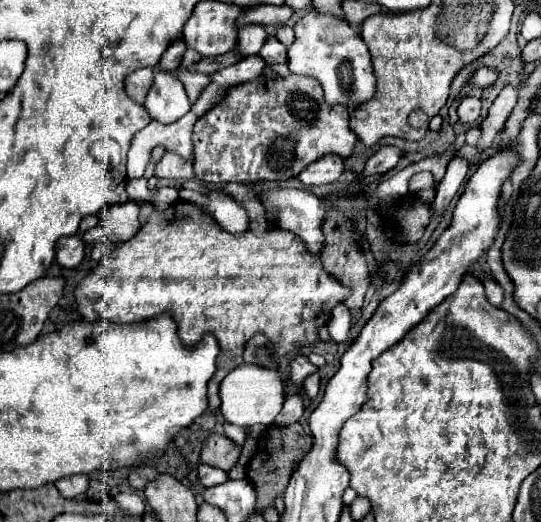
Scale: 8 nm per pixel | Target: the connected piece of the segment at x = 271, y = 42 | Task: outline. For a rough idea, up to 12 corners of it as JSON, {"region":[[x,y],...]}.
{"region":[[267,36],[261,52],[267,64],[287,60],[287,46]]}

